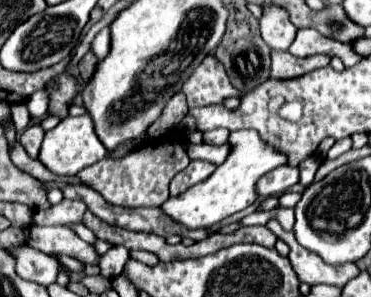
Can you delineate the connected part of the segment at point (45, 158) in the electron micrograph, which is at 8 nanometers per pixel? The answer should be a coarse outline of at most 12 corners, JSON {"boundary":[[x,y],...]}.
{"boundary":[[87,114],[45,132],[41,164],[57,176],[107,156]]}

